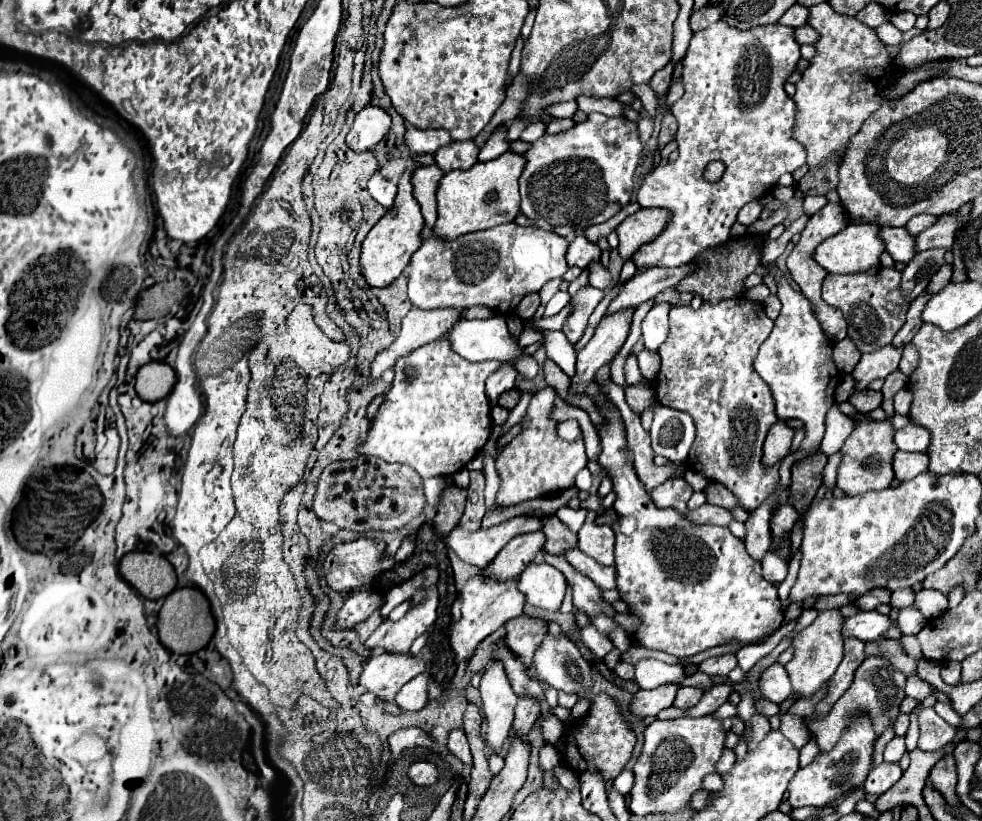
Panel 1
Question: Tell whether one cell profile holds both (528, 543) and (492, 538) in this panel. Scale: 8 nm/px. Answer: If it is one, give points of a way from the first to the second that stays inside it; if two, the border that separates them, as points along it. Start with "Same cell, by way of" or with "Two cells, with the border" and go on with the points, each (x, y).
Two cells, with the border (481, 569), (491, 564), (492, 560), (496, 559), (498, 552), (503, 551), (503, 547), (511, 539), (515, 539), (520, 534), (541, 531)

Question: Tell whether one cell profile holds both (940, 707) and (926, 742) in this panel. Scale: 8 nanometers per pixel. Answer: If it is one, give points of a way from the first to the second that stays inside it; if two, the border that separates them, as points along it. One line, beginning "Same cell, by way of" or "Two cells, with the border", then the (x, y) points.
Two cells, with the border (933, 707), (943, 720), (959, 729)

